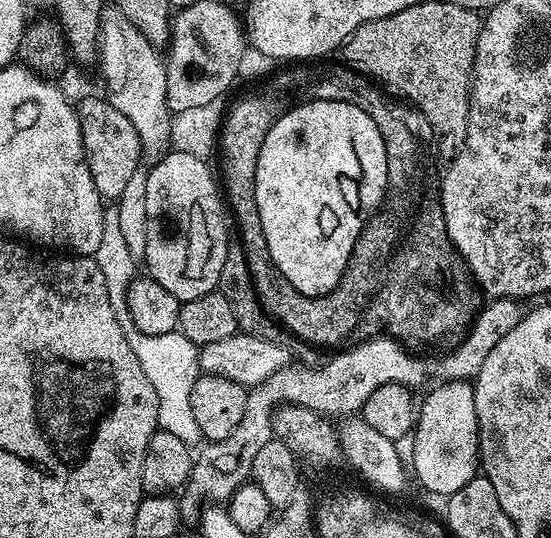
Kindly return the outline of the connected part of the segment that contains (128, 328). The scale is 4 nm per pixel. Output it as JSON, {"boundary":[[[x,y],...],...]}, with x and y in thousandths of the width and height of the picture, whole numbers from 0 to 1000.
{"boundary":[[[214,413],[191,418],[196,428],[185,428],[185,450],[178,450],[171,481],[178,487],[178,502],[185,502],[185,517],[192,517],[192,546],[200,546],[207,591],[214,591],[214,606],[221,606],[221,621],[229,621],[236,651],[243,651],[250,673],[258,673],[258,688],[265,688],[265,703],[272,703],[279,732],[287,732],[289,801],[316,807],[343,829],[361,827],[367,812],[359,799],[359,783],[352,779],[352,760],[345,757],[345,725],[352,725],[352,710],[367,695],[363,647],[325,613],[309,621],[258,621],[258,613],[243,606],[243,591],[236,591],[232,574],[232,533],[250,511],[250,485],[229,459]]]}

